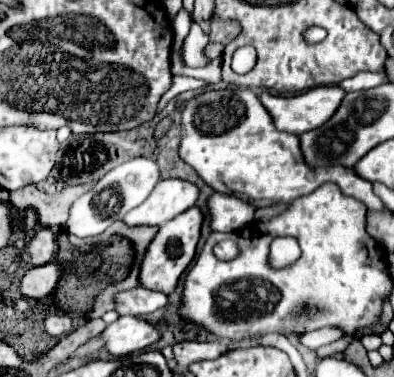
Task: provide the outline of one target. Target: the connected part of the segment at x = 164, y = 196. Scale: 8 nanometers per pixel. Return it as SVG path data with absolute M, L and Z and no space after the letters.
M162 180L152 194L134 210L130 210L122 222L126 226L162 226L174 216L194 206L198 188L186 180Z

